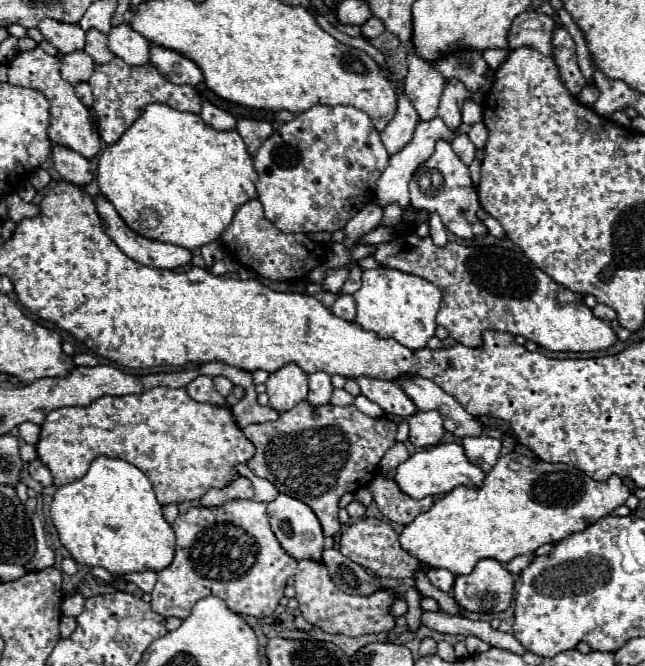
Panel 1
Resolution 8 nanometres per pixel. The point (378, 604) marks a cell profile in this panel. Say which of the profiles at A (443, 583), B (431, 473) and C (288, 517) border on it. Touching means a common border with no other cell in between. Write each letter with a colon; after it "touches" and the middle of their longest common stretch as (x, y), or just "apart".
A: apart
B: apart
C: touches (310, 559)

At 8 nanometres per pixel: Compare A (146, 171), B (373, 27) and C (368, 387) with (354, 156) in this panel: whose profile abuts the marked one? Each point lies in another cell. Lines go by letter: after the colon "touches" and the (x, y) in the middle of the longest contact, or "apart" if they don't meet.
A: touches (257, 176)
B: apart
C: apart

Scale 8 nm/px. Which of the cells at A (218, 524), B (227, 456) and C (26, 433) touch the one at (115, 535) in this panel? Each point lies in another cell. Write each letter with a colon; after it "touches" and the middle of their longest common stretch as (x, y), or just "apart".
A: touches (174, 550)
B: touches (120, 459)
C: apart

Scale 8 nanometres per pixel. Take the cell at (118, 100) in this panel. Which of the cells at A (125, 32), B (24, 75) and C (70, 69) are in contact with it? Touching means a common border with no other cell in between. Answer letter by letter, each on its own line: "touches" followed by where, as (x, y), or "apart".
A: touches (130, 63)
B: touches (96, 126)
C: touches (91, 73)

